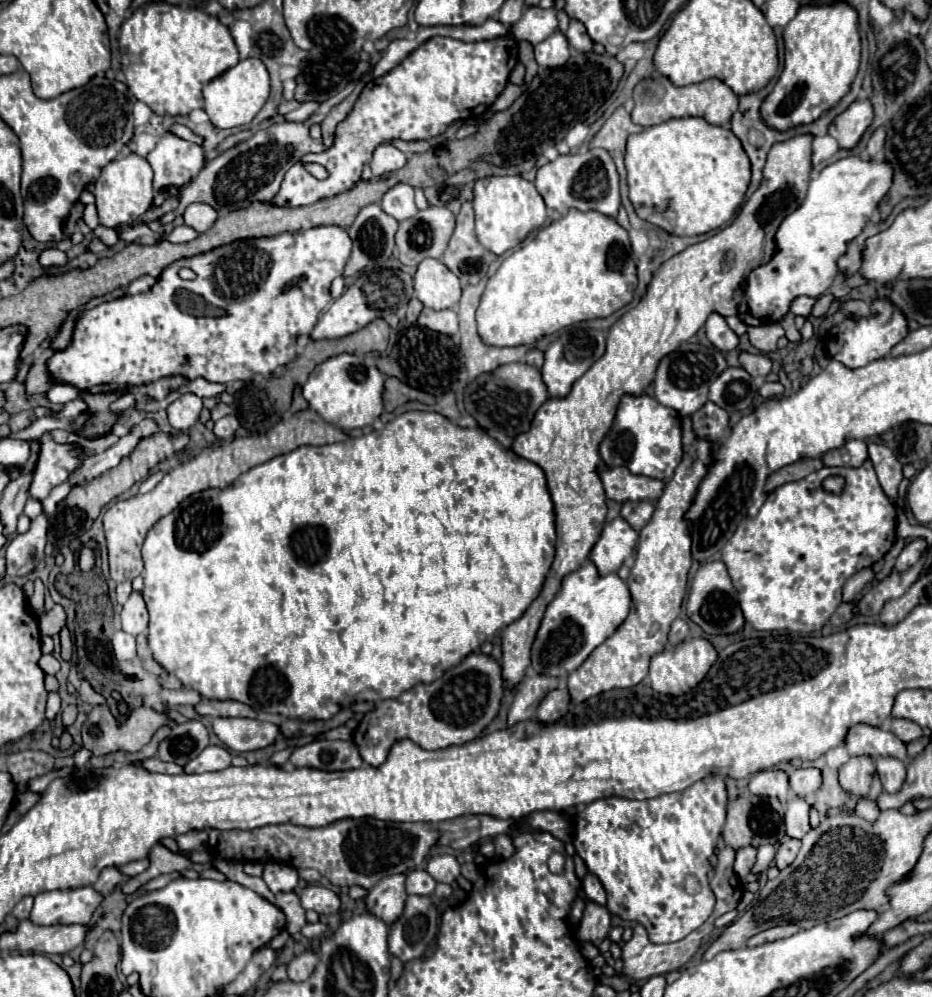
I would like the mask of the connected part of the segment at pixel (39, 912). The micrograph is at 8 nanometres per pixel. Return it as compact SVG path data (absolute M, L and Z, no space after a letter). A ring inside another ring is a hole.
M93 887L45 891L35 895L31 921L35 925L89 925L103 895Z

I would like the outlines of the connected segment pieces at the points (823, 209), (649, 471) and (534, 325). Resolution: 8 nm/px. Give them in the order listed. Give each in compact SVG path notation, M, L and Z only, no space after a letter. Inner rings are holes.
M845 157L827 165L819 177L809 183L805 201L779 225L775 255L747 277L743 301L747 313L753 317L753 325L777 323L789 313L789 305L795 297L821 297L831 287L839 273L839 257L845 255L849 241L863 231L879 201L887 195L891 177L893 169L885 161Z
M625 395L619 403L615 421L599 445L601 459L607 467L627 467L631 473L669 481L681 461L681 419L677 411L661 405L649 395Z
M571 209L563 219L539 229L537 237L531 243L505 257L497 273L489 277L487 287L481 295L481 303L477 307L479 337L489 347L533 345L537 339L551 335L567 325L597 317L609 317L611 313L631 303L635 287L637 273L627 231L619 227L615 219L609 219L597 211L583 213Z

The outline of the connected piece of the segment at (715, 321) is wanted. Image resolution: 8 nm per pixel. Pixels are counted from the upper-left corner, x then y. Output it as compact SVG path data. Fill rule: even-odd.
M711 315L705 323L707 329L707 339L719 349L719 351L733 351L739 343L739 337L729 329L723 317Z

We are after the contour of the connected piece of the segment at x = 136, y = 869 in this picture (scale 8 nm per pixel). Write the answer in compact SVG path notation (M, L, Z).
M139 859L139 861L131 861L131 863L121 865L119 871L121 871L125 877L135 877L135 875L143 873L147 867L149 867L149 859Z

